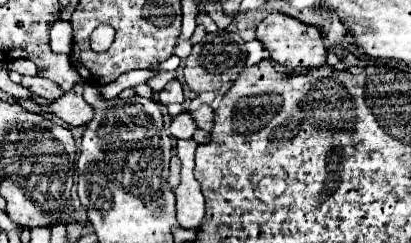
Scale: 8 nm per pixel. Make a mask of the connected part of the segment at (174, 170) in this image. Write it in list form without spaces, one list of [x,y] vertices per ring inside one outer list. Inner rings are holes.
[[[174,156],[170,160],[168,183],[175,189],[180,183],[180,161]]]

